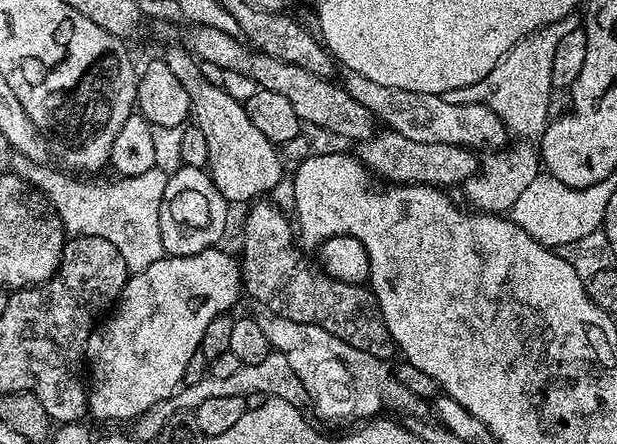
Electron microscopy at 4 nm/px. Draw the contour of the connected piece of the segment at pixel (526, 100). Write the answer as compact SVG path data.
M529 33L524 39L517 41L510 50L514 55L508 59L508 63L498 71L497 67L493 66L492 71L486 75L484 80L476 81L463 89L447 89L444 96L448 99L448 103L480 103L487 105L493 113L504 124L511 134L514 133L526 143L534 143L541 138L545 133L547 125L552 120L550 114L550 96L552 96L552 58L556 56L556 47L564 37L538 37L534 33Z

